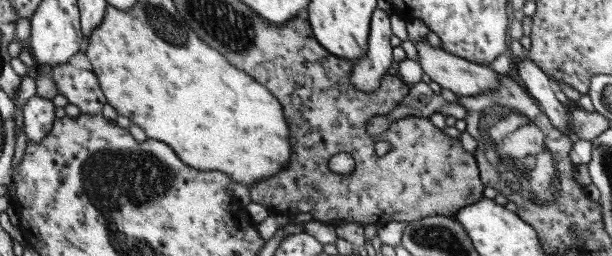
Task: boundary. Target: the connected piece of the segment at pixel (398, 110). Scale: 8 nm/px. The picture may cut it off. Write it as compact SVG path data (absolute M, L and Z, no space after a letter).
M419 81L415 83L409 93L393 107L389 113L393 121L405 119L405 117L415 117L415 119L427 119L431 113L439 111L441 115L453 115L457 121L467 117L467 109L459 103L445 103L441 95L435 95L427 83Z

